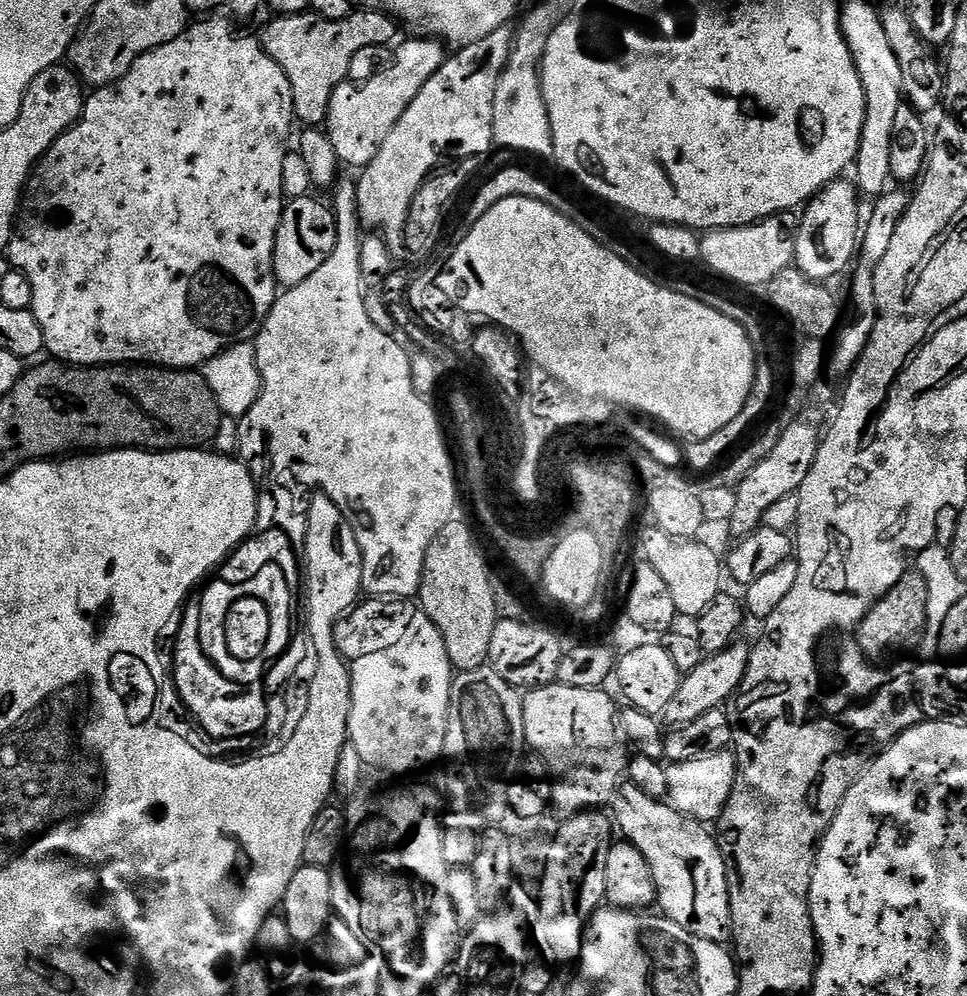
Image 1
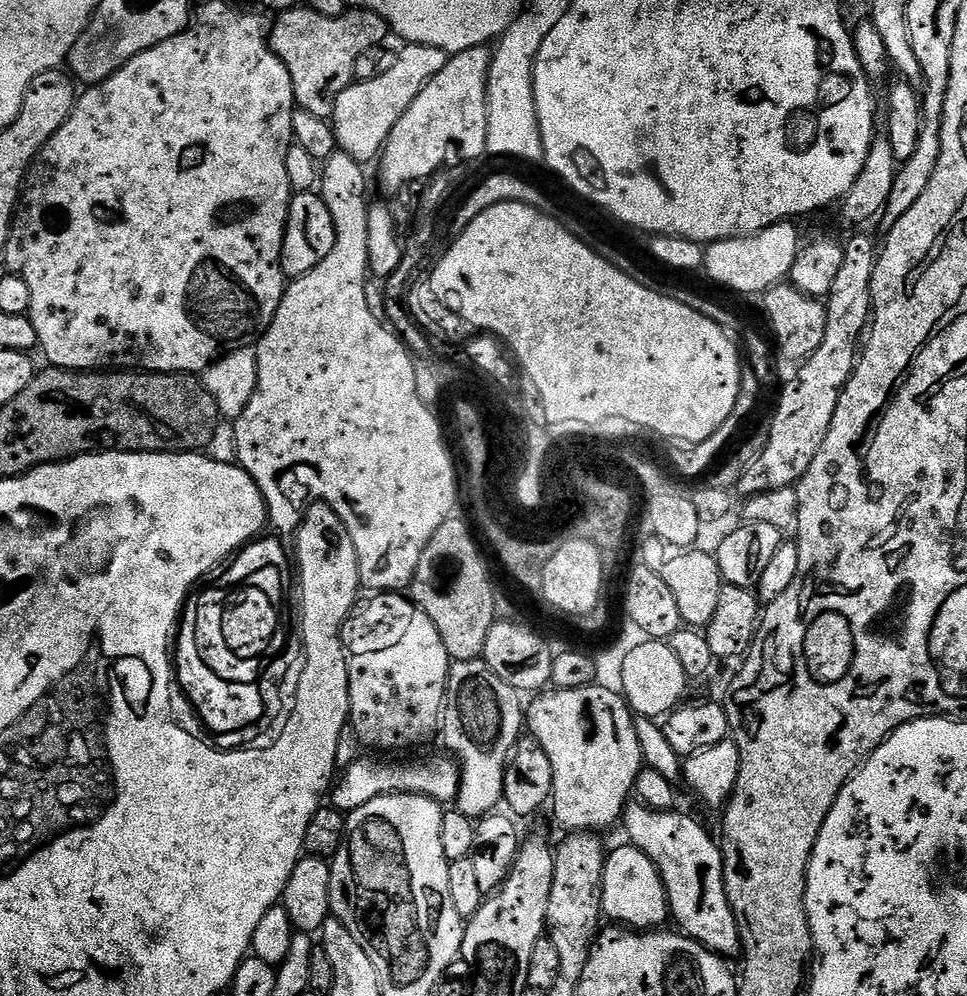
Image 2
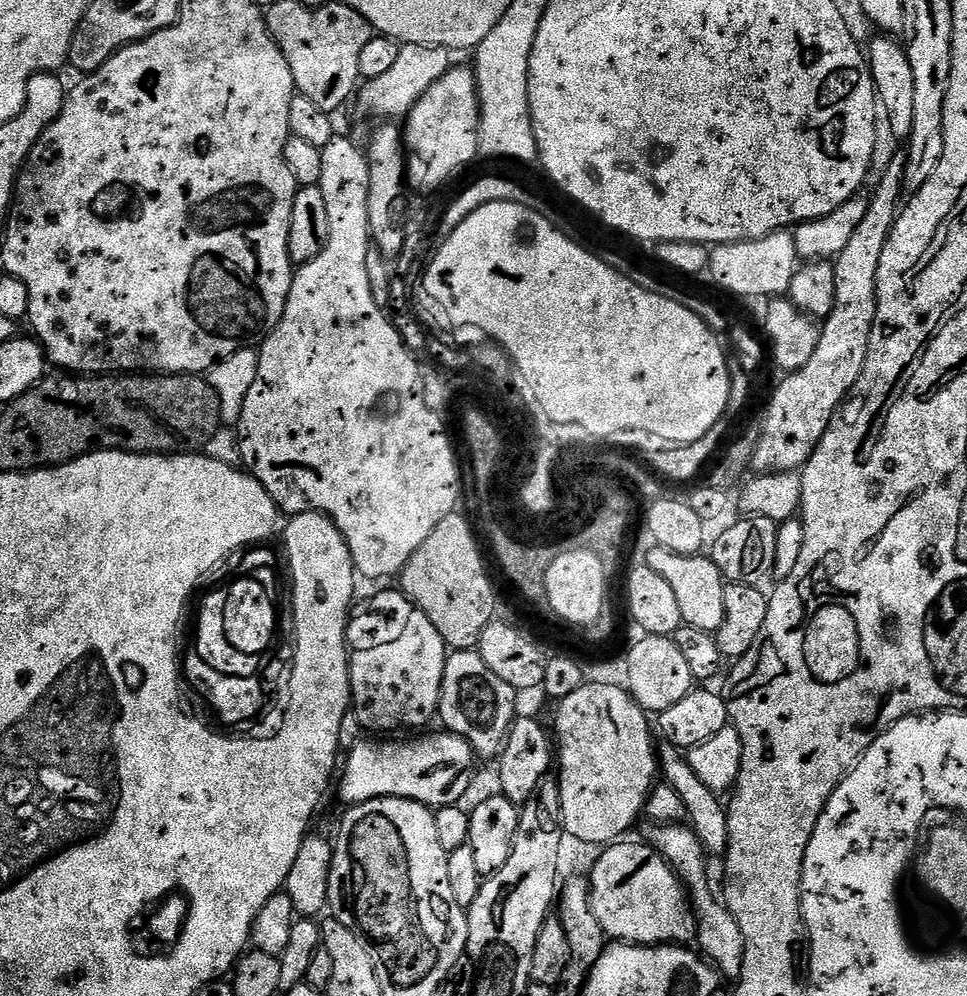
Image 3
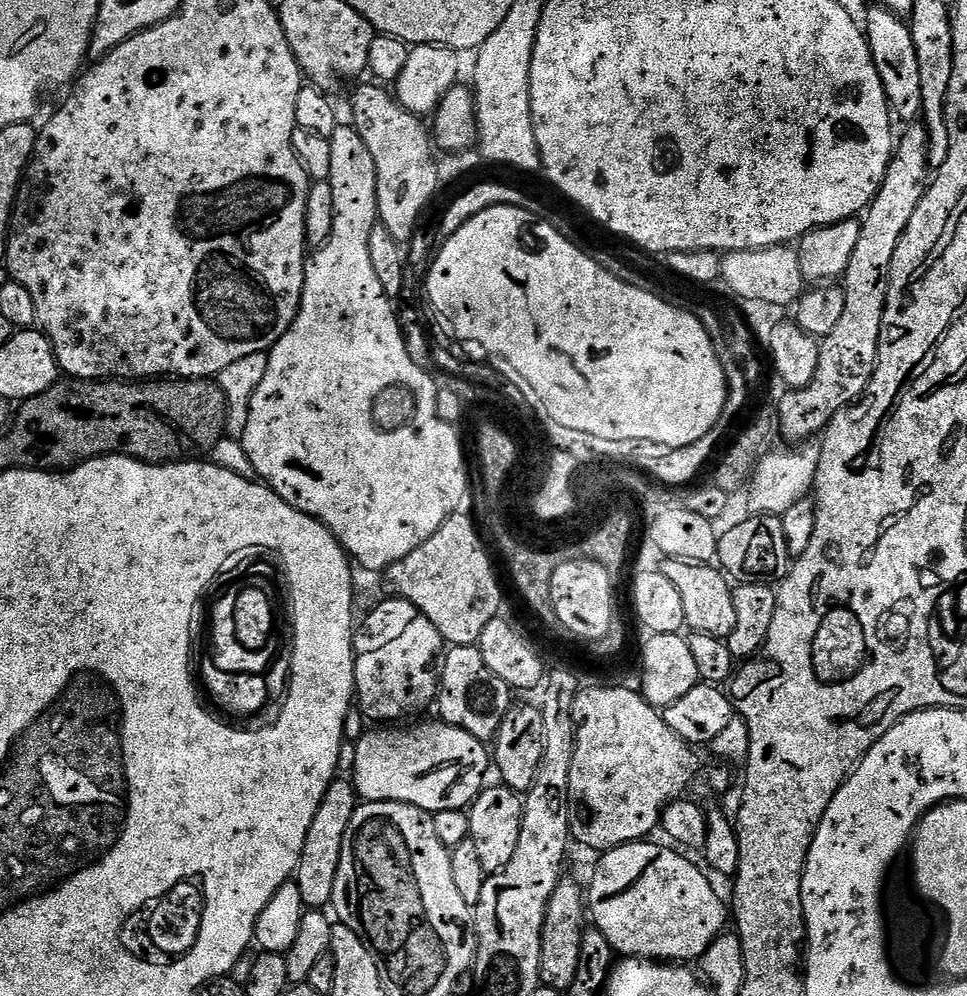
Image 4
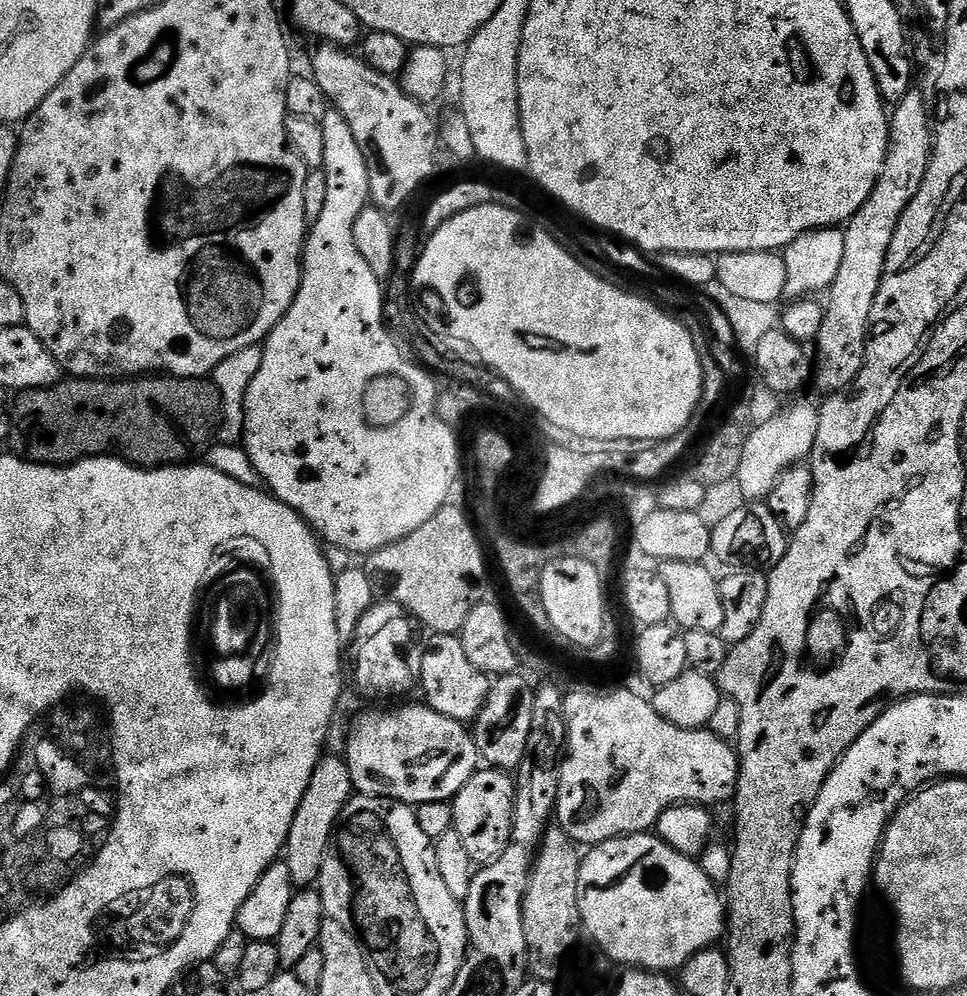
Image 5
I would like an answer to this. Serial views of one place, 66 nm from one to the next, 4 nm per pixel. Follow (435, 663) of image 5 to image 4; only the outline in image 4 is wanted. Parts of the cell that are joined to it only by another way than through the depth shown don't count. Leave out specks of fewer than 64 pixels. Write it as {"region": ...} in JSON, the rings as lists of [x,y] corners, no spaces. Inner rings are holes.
{"region":[[[452,646],[443,653],[442,663],[438,668],[439,719],[443,723],[466,730],[485,742],[489,741],[499,727],[501,713],[492,711],[500,700],[500,691],[502,691],[500,680],[492,673],[490,666],[482,662],[479,647]]]}

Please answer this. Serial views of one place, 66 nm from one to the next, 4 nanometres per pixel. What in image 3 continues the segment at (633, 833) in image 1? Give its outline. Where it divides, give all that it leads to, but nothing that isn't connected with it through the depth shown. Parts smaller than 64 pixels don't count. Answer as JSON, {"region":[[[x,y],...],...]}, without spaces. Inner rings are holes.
{"region":[[[665,824],[651,829],[650,843],[663,856],[664,861],[675,870],[696,918],[695,943],[700,943],[699,951],[714,965],[721,977],[739,977],[744,961],[744,939],[738,922],[728,912],[727,907],[712,893],[712,884],[708,881],[709,857],[704,851],[702,842],[691,827],[679,824]]]}

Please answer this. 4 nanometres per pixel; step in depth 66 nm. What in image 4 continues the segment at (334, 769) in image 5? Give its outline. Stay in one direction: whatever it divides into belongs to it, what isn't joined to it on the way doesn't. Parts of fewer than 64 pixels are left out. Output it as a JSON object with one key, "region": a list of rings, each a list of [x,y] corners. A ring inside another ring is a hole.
{"region":[[[333,779],[323,791],[319,804],[303,836],[303,844],[294,865],[294,883],[301,901],[312,908],[320,908],[332,898],[332,879],[336,873],[336,863],[340,857],[342,834],[348,825],[348,814],[355,810],[358,803],[356,789],[351,779]]]}

